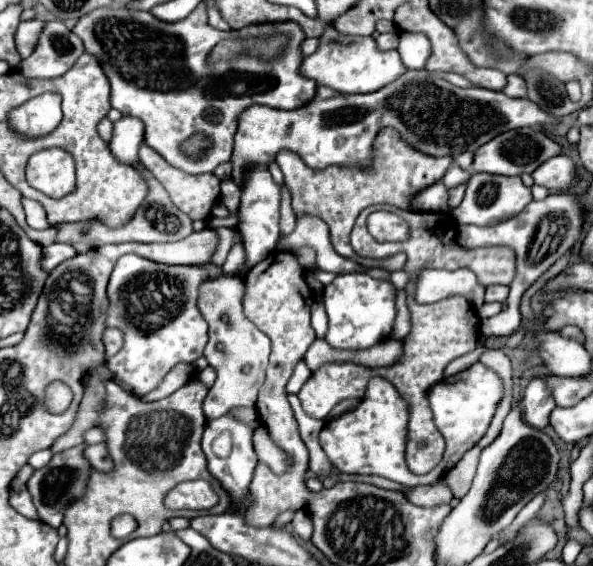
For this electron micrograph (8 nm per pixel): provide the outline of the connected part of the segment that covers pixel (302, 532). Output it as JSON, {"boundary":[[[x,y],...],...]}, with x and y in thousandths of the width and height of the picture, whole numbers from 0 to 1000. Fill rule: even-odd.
{"boundary":[[[503,903],[492,917],[492,931],[503,947],[506,947],[513,956],[523,956],[526,949],[526,920],[519,913],[516,903]]]}

